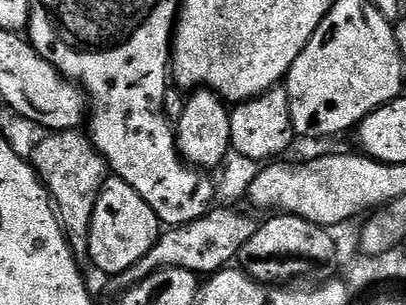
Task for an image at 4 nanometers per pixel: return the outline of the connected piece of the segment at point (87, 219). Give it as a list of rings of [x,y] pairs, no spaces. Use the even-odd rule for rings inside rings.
[[[60,129],[45,134],[46,138],[34,149],[34,154],[29,154],[28,160],[34,166],[38,176],[42,178],[43,185],[50,192],[50,200],[54,202],[54,208],[60,214],[66,237],[70,240],[70,247],[75,257],[79,259],[89,258],[90,255],[90,228],[92,227],[92,211],[96,211],[96,199],[104,187],[108,176],[106,158],[102,152],[94,146],[93,141],[85,132],[78,129]]]

